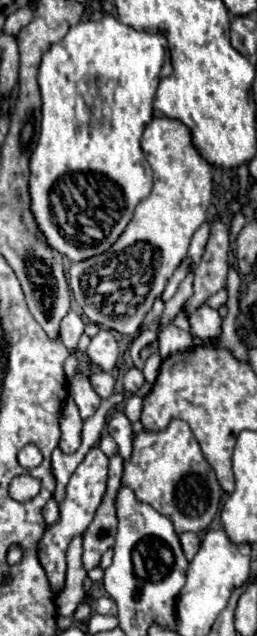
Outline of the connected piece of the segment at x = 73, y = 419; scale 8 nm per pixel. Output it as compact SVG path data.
M68 397L60 409L60 443L58 447L66 453L74 453L80 447L82 419L72 397Z

